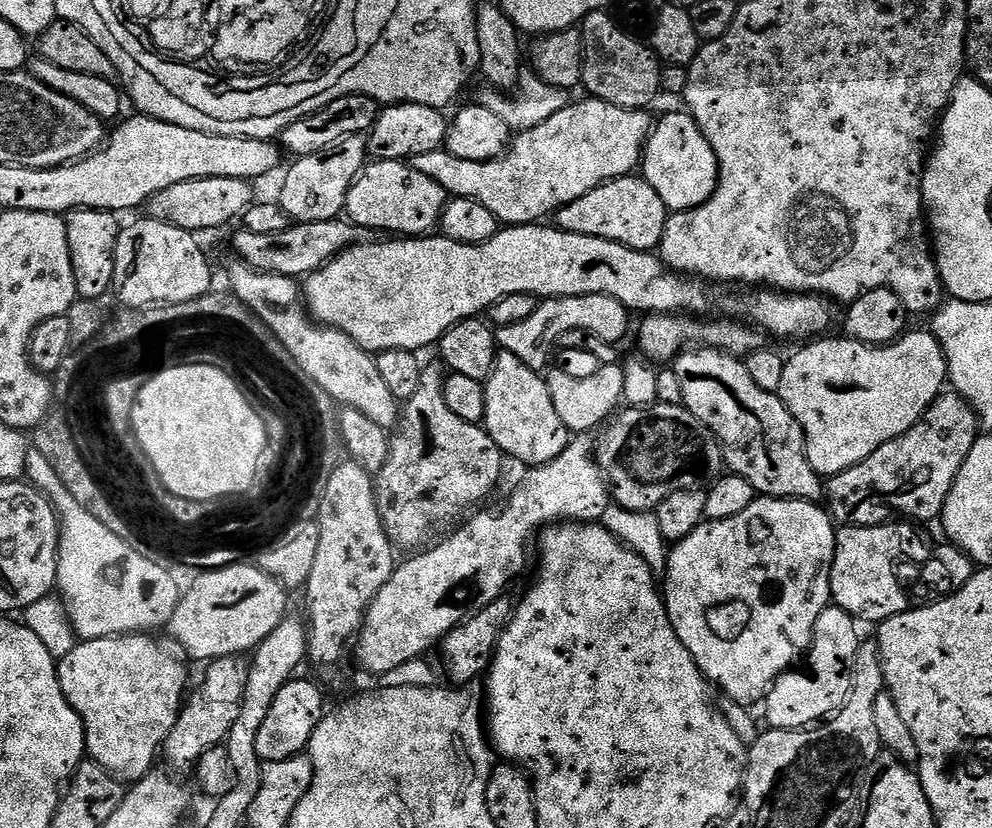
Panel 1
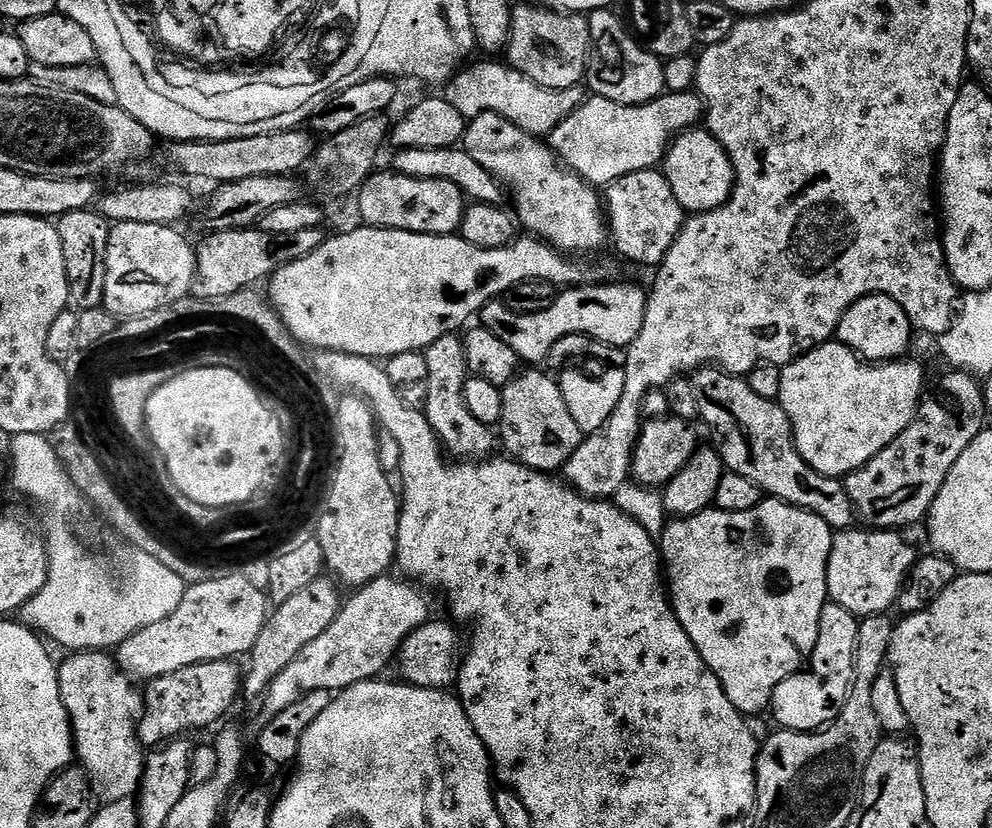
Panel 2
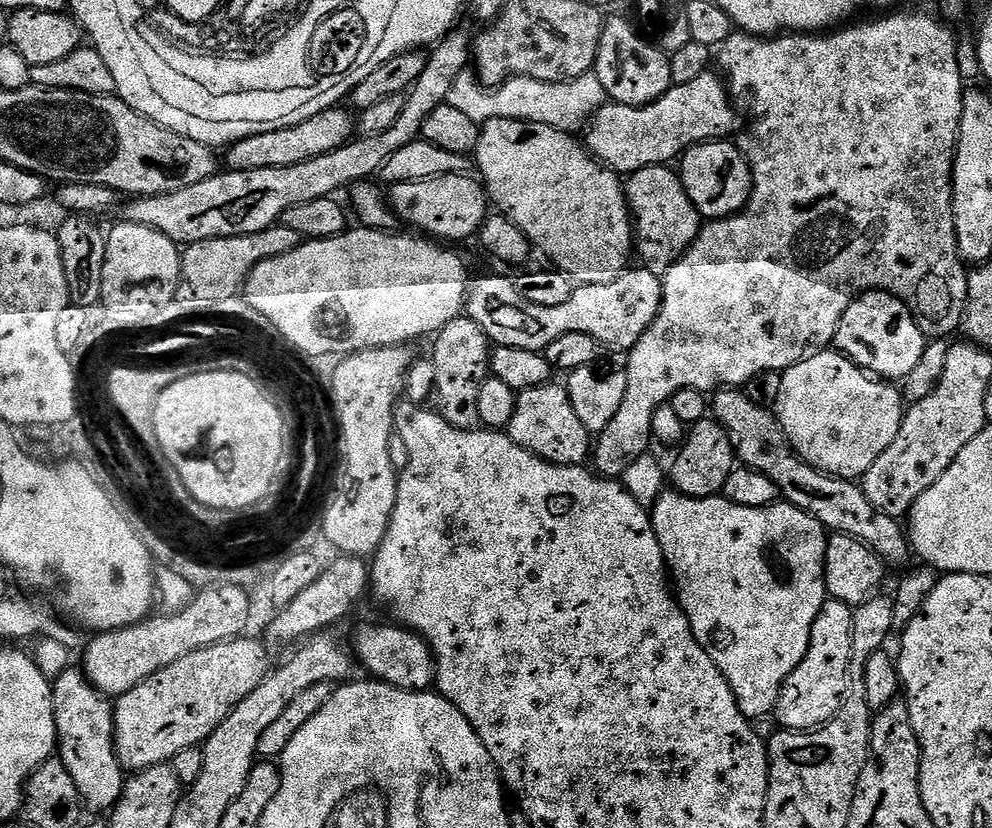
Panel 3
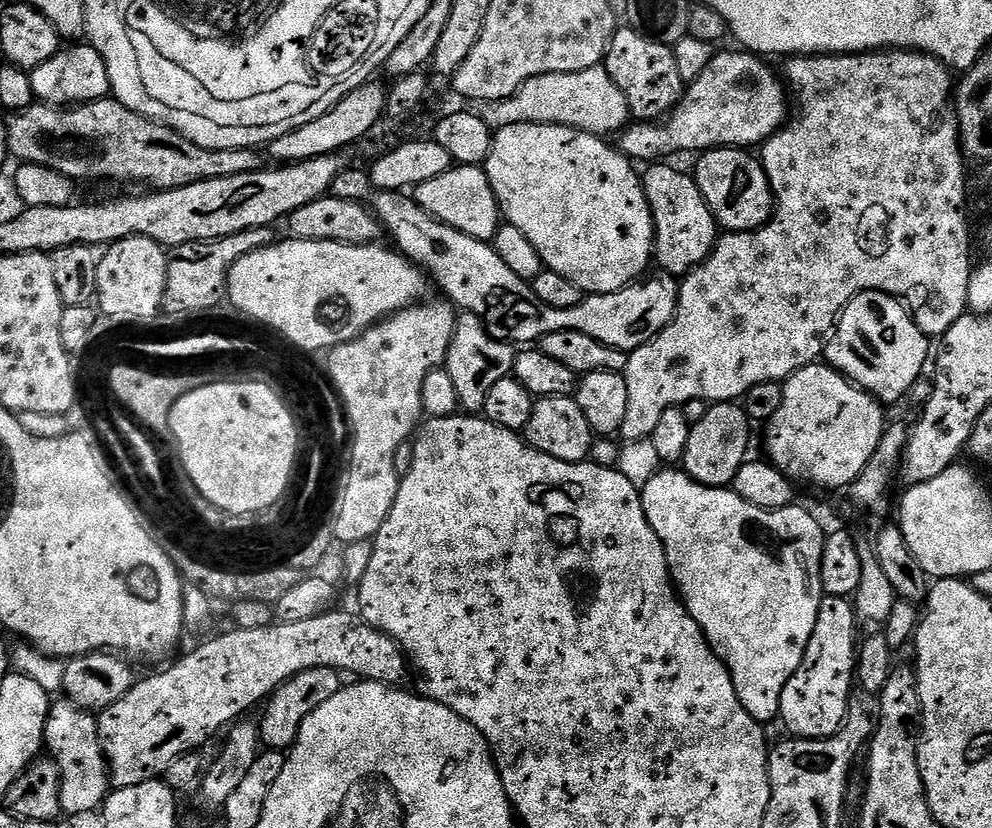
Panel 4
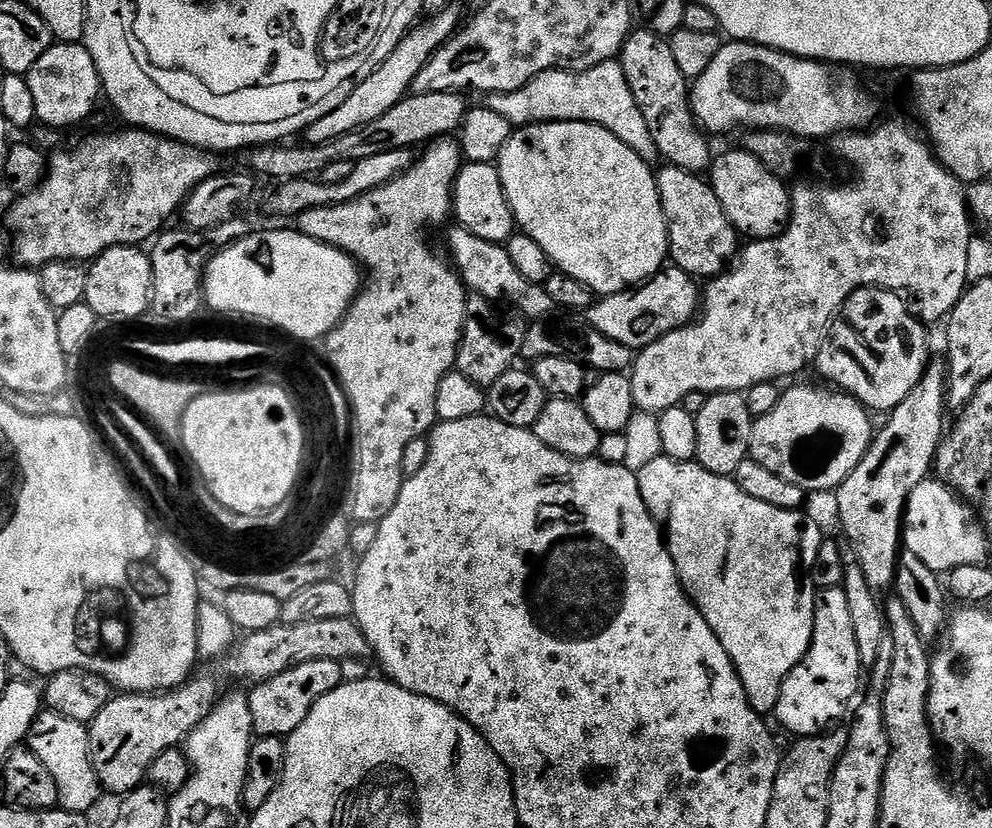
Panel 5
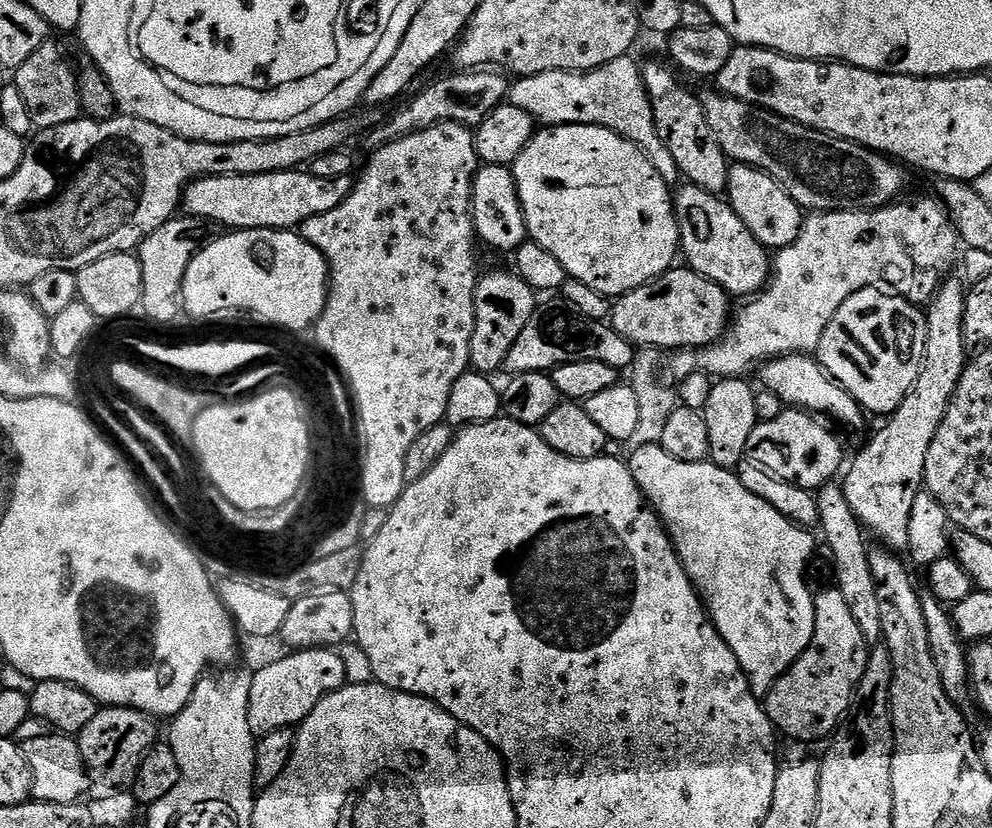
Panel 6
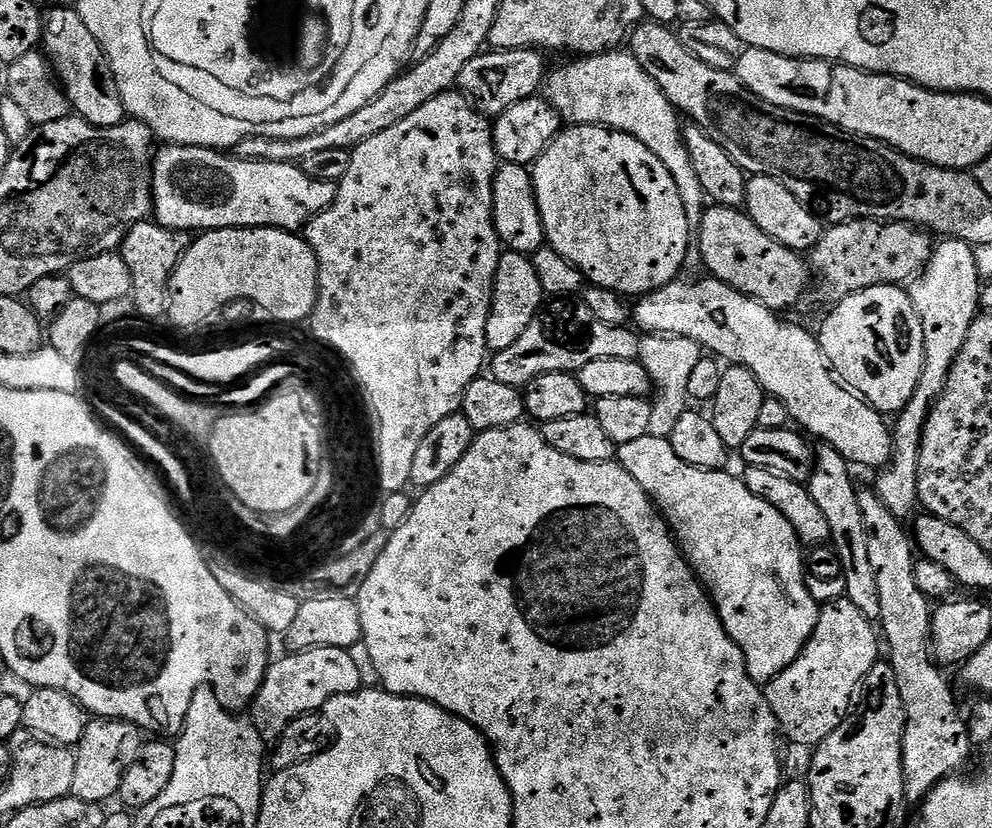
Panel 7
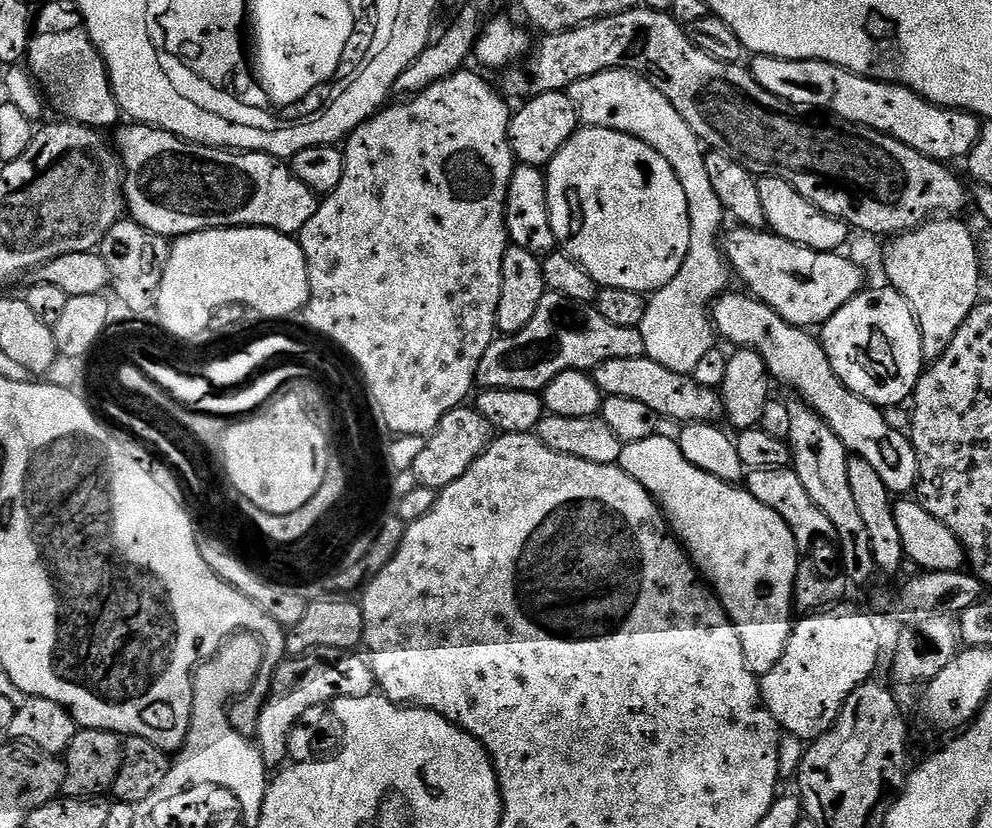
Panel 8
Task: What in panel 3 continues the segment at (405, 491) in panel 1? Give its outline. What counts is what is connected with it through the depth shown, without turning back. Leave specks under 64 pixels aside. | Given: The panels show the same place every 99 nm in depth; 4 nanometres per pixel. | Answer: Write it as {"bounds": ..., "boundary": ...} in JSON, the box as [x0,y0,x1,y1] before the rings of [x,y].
{"bounds":[430,314,493,428],"boundary":[[[461,314],[454,317],[441,332],[435,333],[432,342],[430,358],[434,362],[436,375],[434,400],[435,403],[440,403],[440,415],[455,428],[481,427],[478,394],[492,370],[493,345],[488,335],[484,333],[482,326],[478,326],[478,322],[474,322],[466,314]]]}

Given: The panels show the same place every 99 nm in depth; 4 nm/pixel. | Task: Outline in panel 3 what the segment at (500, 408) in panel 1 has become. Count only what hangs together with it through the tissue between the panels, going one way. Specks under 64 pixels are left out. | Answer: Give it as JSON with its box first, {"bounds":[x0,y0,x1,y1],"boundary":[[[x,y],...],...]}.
{"bounds":[506,382,594,466],"boundary":[[[549,382],[542,386],[534,386],[530,390],[519,393],[516,397],[514,408],[514,418],[510,418],[506,429],[508,436],[518,446],[533,452],[538,458],[542,458],[551,464],[571,464],[580,466],[585,463],[584,459],[589,459],[594,448],[594,436],[582,426],[582,421],[578,419],[578,413],[574,410],[574,402],[570,402],[570,394],[563,383]]]}

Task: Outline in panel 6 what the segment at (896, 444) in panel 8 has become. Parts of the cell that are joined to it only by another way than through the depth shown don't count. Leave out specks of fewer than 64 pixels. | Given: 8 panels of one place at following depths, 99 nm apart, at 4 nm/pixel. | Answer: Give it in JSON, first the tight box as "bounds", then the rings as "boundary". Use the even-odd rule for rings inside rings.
{"bounds":[610,266,866,428],"boundary":[[[673,266],[656,280],[651,280],[649,284],[638,286],[625,296],[619,297],[613,303],[610,323],[614,330],[618,330],[618,334],[622,334],[622,338],[637,346],[651,346],[657,350],[699,350],[717,343],[727,332],[730,323],[728,300],[730,301],[729,293],[725,292],[722,286],[710,282],[690,267]],[[808,354],[781,356],[779,360],[770,360],[763,365],[764,384],[767,391],[778,394],[785,405],[819,414],[829,421],[837,420],[848,428],[860,428],[866,419],[866,413],[845,388],[841,388],[820,364],[819,360]],[[821,412],[821,413],[820,413]],[[824,415],[824,416],[823,416]],[[832,419],[832,420],[831,420]]]}

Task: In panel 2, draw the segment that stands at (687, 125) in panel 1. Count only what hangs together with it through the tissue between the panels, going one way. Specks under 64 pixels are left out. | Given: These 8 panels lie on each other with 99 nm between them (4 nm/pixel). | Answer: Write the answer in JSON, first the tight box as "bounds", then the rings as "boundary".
{"bounds":[662,126,736,214],"boundary":[[[697,126],[672,141],[662,165],[664,177],[674,190],[674,198],[684,207],[685,213],[695,214],[721,208],[732,196],[736,185],[736,171],[726,150],[716,141],[711,132]]]}

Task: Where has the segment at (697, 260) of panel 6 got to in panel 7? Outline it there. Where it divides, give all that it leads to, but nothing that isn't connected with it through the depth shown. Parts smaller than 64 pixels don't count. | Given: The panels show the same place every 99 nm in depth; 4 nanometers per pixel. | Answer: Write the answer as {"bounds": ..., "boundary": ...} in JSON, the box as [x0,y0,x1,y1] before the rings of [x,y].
{"bounds":[698,206,810,313],"boundary":[[[708,206],[704,209],[704,217],[698,229],[698,243],[703,267],[708,267],[707,275],[714,280],[720,280],[726,286],[738,290],[743,296],[762,302],[773,312],[783,313],[783,308],[792,308],[804,296],[808,288],[810,264],[801,253],[791,252],[786,246],[774,242],[766,230],[758,230],[756,223],[748,217],[747,212],[738,208],[722,208]]]}

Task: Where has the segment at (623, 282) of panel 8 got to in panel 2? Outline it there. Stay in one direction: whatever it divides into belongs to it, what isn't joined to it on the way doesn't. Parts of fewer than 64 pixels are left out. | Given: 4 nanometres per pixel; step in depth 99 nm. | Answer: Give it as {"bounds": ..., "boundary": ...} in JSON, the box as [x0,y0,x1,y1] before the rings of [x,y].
{"bounds":[462,112,610,254],"boundary":[[[483,112],[468,121],[468,128],[464,131],[462,147],[465,152],[492,175],[505,189],[512,191],[512,200],[516,203],[514,215],[521,225],[529,228],[533,237],[539,238],[546,244],[565,254],[580,254],[576,252],[596,252],[610,240],[608,217],[605,205],[593,185],[587,184],[571,168],[559,163],[551,147],[543,139],[526,134],[514,122],[502,118],[498,114]]]}

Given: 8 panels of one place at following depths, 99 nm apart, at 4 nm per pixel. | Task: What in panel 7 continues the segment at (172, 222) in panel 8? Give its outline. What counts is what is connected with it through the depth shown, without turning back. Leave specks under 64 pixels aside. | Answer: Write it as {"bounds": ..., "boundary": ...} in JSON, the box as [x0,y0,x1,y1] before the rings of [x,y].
{"bounds":[152,143,336,234],"boundary":[[[165,143],[152,158],[155,223],[200,234],[218,228],[280,228],[296,232],[334,202],[336,185],[311,180],[300,164],[239,160],[214,148]]]}

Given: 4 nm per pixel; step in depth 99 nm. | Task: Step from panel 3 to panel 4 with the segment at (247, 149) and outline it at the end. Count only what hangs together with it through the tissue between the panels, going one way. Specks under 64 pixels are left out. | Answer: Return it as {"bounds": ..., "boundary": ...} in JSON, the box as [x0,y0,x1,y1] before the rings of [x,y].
{"bounds":[266,82,388,165],"boundary":[[[369,82],[350,90],[346,98],[339,100],[326,114],[314,118],[314,122],[306,122],[306,126],[298,126],[292,132],[274,138],[266,146],[266,152],[273,161],[281,165],[297,164],[299,160],[309,160],[319,156],[327,156],[330,152],[351,149],[351,144],[356,144],[379,120],[385,119],[386,98],[388,88],[385,85]]]}

